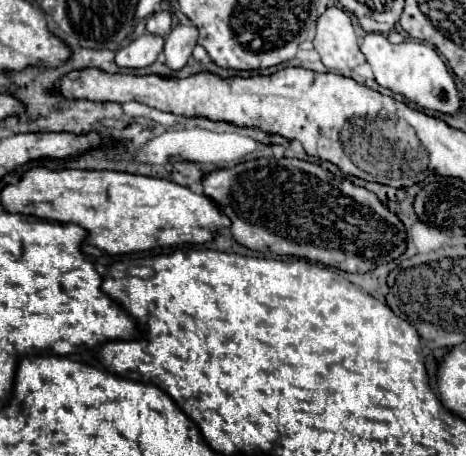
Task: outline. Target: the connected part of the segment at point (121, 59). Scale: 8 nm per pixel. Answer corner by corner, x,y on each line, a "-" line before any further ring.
142,34
132,40
128,46
116,52
116,64
122,68
144,68
150,66
164,48
164,36
158,34

